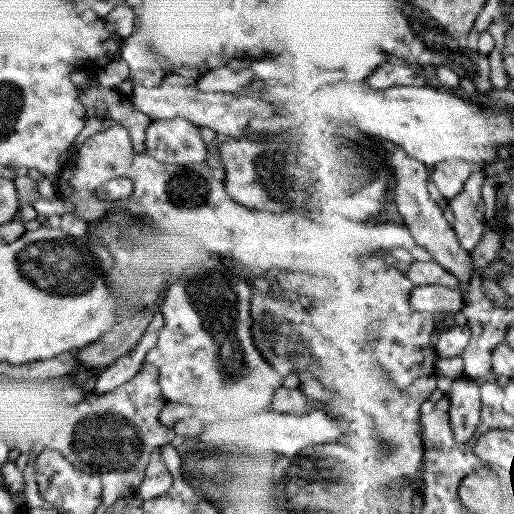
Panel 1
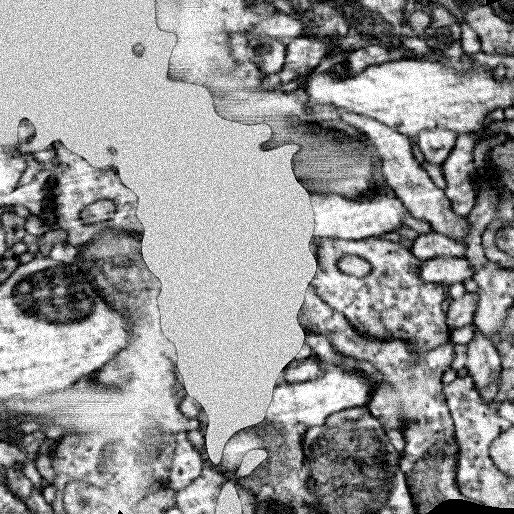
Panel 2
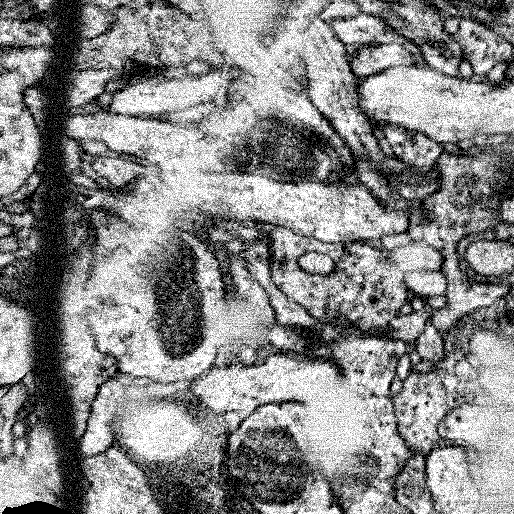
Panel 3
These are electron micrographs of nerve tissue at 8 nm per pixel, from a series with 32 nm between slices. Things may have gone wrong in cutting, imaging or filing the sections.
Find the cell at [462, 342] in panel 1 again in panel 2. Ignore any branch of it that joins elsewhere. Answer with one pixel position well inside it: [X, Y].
[461, 314]

